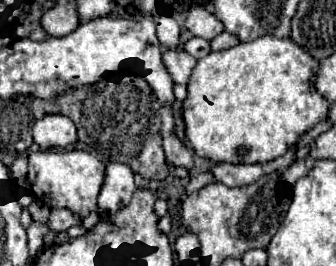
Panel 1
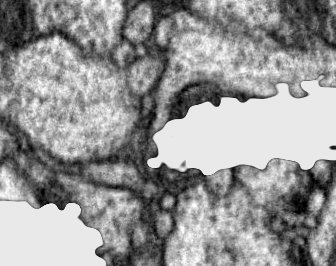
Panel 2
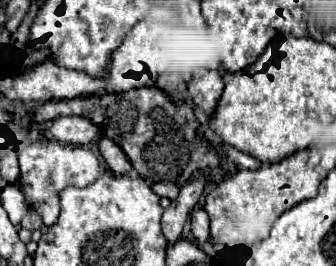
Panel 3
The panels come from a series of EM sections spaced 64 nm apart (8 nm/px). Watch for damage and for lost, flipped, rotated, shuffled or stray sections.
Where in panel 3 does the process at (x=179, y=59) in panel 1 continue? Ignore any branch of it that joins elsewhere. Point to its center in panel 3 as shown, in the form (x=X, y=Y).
(x=206, y=87)

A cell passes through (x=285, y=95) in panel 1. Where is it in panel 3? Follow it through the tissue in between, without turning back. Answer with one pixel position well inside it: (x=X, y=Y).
(x=298, y=87)

